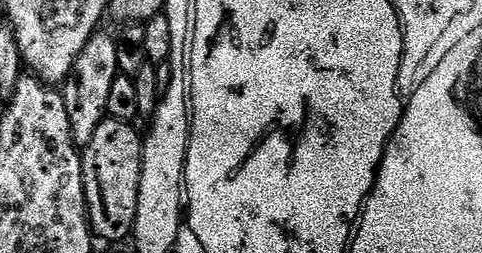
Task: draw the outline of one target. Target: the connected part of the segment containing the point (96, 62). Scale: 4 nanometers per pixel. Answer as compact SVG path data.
M97 33L90 37L86 49L74 61L74 69L70 77L62 85L62 94L66 101L66 113L70 119L70 133L77 148L87 147L90 137L94 137L94 129L103 123L108 110L106 100L110 97L110 85L114 85L118 74L118 49L115 38L110 34Z

